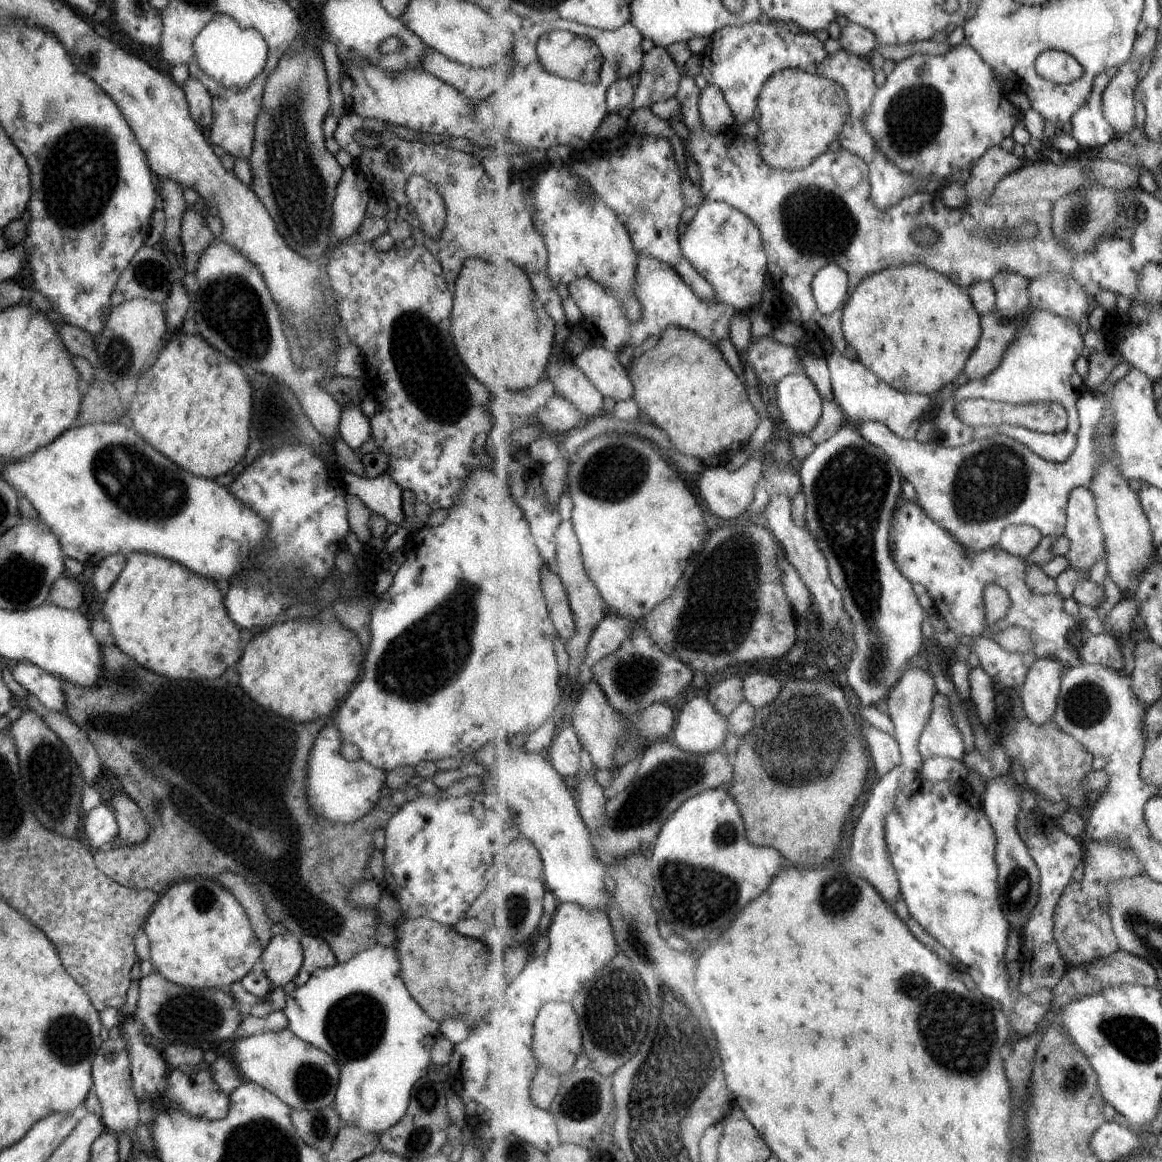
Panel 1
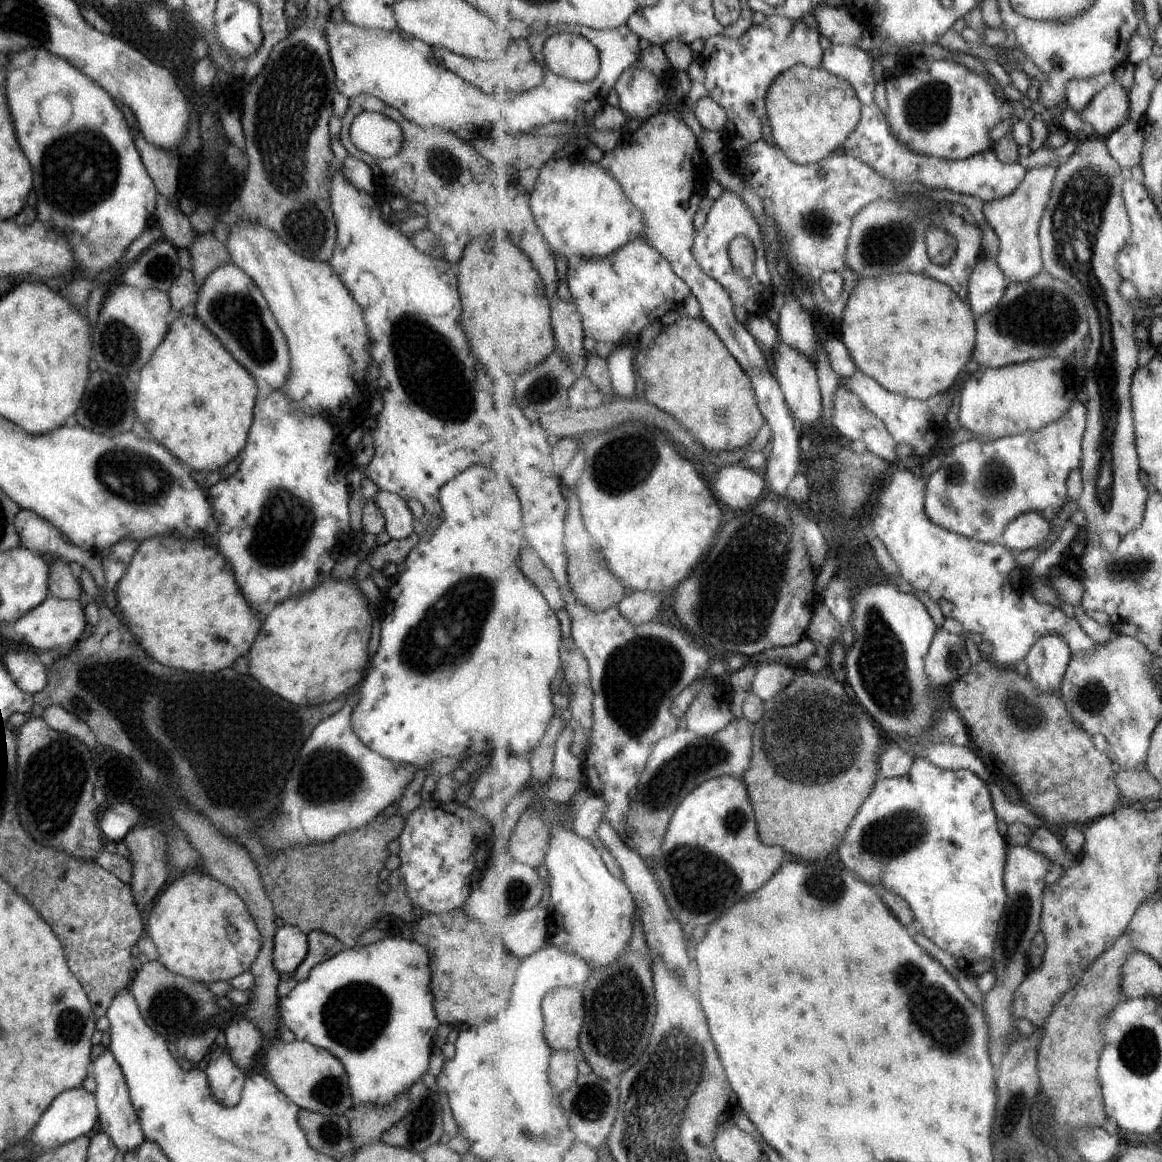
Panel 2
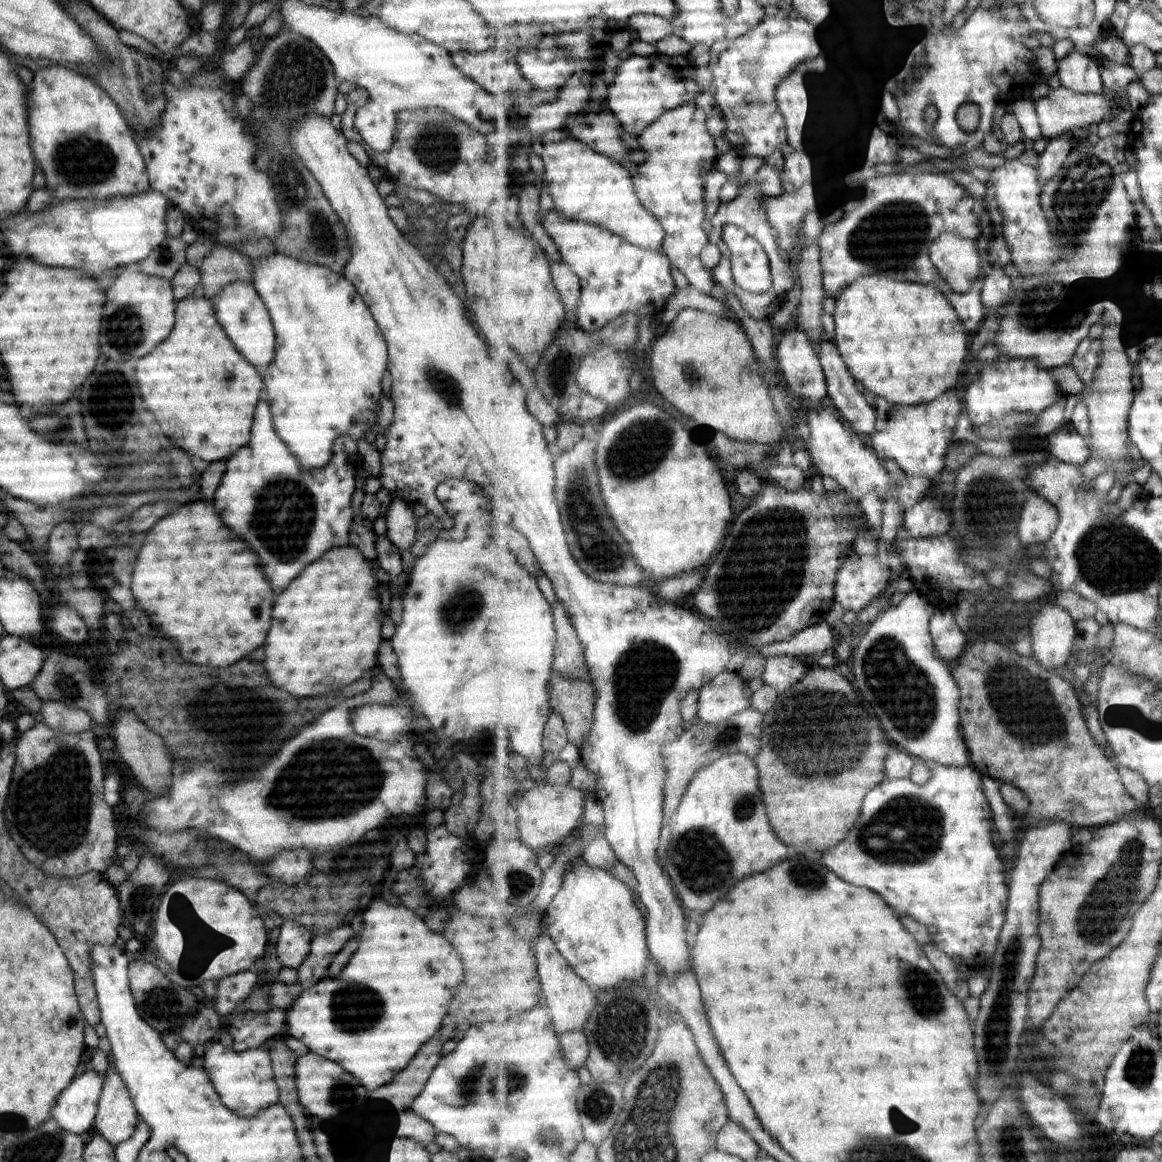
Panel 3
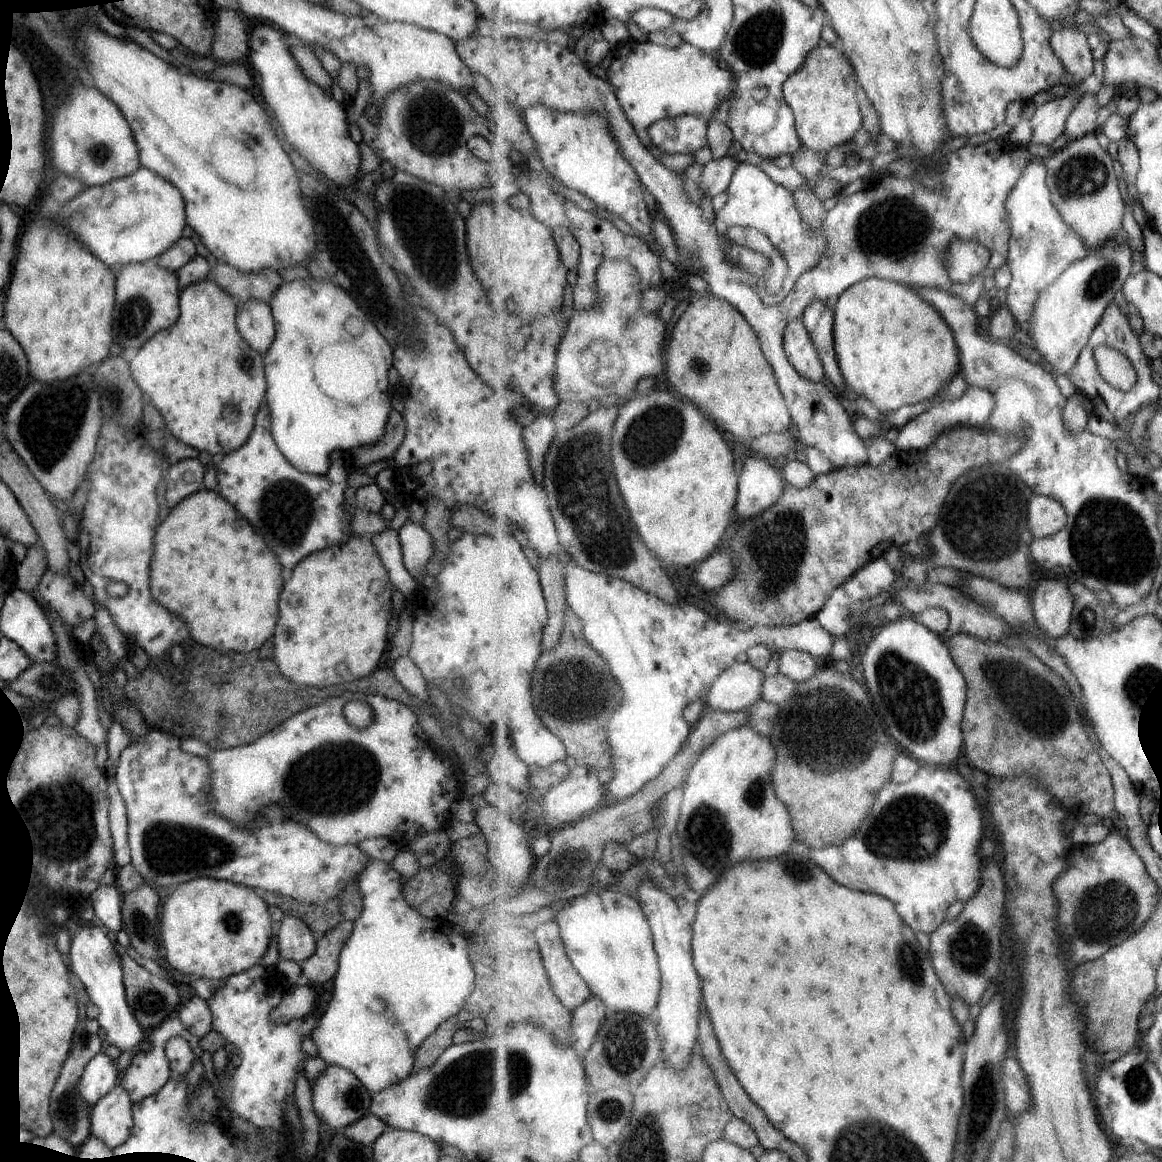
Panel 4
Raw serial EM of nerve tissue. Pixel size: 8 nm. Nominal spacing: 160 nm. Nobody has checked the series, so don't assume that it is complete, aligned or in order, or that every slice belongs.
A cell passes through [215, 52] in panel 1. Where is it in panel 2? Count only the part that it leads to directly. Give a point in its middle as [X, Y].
[237, 27]

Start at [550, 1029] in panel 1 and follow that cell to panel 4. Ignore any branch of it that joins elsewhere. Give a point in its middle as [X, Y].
[571, 989]

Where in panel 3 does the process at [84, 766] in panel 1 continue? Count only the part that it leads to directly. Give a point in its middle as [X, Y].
[66, 720]

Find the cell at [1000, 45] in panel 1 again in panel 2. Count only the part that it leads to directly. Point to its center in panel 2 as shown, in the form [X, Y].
[1096, 43]

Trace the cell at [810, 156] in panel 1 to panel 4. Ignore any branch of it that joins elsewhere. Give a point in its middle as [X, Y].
[825, 94]

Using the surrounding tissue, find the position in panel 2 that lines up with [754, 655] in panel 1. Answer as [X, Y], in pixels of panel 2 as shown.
[754, 655]

